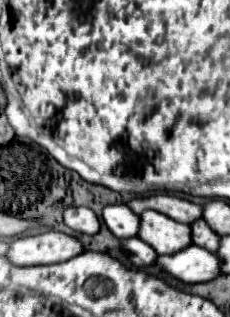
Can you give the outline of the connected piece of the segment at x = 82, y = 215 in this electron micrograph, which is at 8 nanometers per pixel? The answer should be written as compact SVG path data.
M66 208L64 224L82 234L96 234L100 228L100 222L90 208Z

